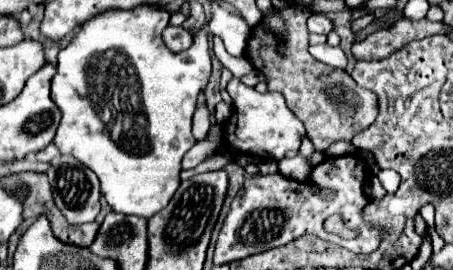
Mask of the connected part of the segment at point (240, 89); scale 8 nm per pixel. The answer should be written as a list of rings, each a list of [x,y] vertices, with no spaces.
[[[213,40],[213,52],[221,60],[221,64],[233,72],[233,78],[227,84],[227,92],[233,98],[233,114],[229,122],[225,124],[225,146],[229,152],[235,154],[249,154],[259,160],[281,160],[285,152],[299,150],[301,138],[305,136],[305,128],[299,120],[295,120],[295,114],[287,108],[283,96],[279,92],[267,92],[259,94],[255,88],[249,88],[241,82],[241,76],[251,72],[251,64],[245,56],[231,56],[227,54],[223,40]]]

